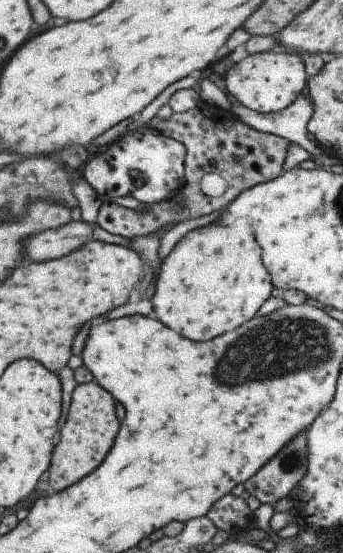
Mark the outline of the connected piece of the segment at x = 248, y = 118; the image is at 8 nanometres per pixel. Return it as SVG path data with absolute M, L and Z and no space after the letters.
M307 95L297 96L293 103L275 113L257 113L241 104L239 107L230 107L228 111L247 127L297 143L311 156L316 157L325 152L315 141L307 140L306 123L313 111L311 99Z

